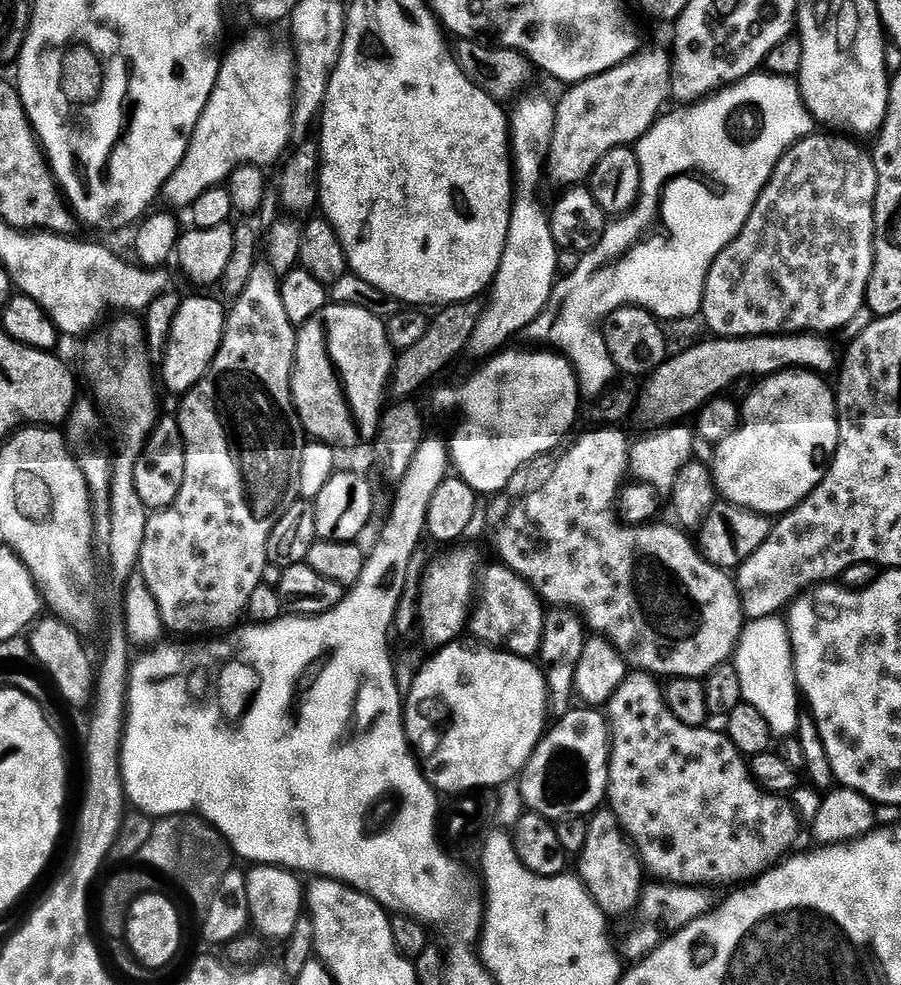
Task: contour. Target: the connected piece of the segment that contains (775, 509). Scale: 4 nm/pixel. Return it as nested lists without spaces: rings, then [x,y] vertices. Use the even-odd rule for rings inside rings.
[[[785,370],[759,381],[760,392],[753,394],[753,404],[743,405],[742,408],[745,417],[756,416],[756,420],[745,419],[736,431],[714,448],[716,464],[711,465],[712,479],[716,482],[717,493],[727,503],[749,508],[769,518],[780,518],[791,513],[792,509],[799,508],[804,499],[820,485],[825,474],[825,461],[842,444],[842,424],[840,428],[836,396],[824,380],[827,379],[823,375],[811,370]]]

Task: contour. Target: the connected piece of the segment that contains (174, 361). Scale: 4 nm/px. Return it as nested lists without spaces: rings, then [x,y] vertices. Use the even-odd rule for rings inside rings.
[[[208,296],[181,299],[168,335],[168,346],[162,353],[164,384],[170,391],[187,394],[203,376],[209,375],[212,360],[218,354],[223,340],[225,315],[226,308]]]

